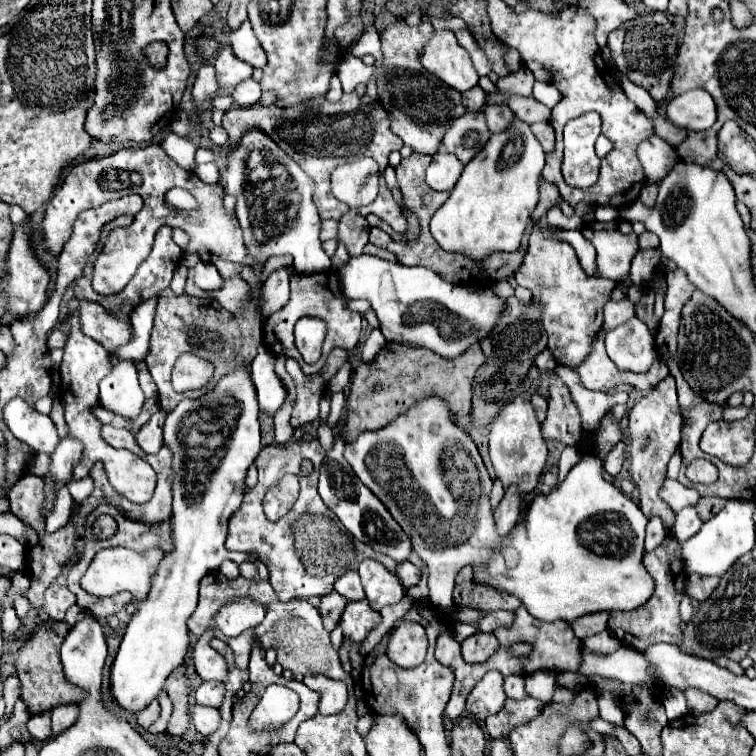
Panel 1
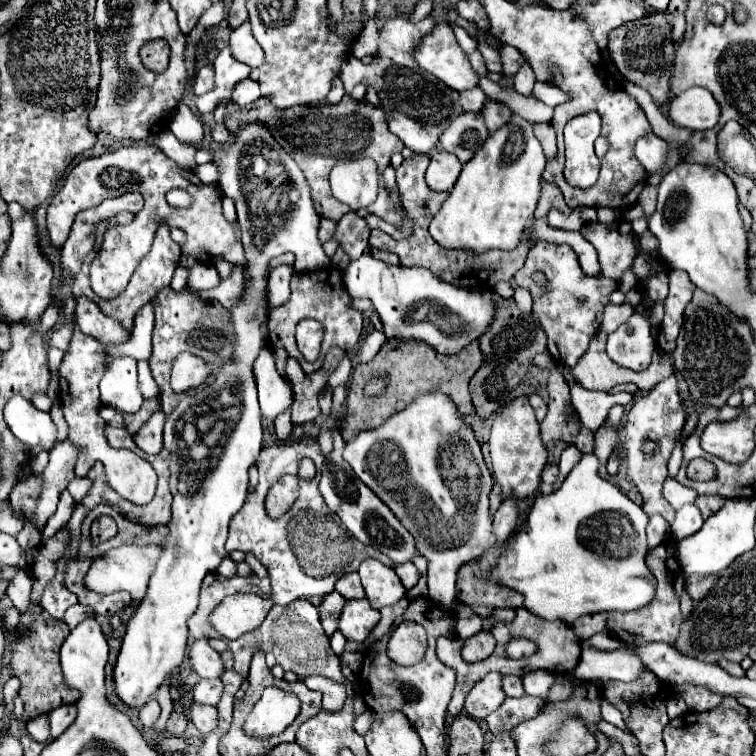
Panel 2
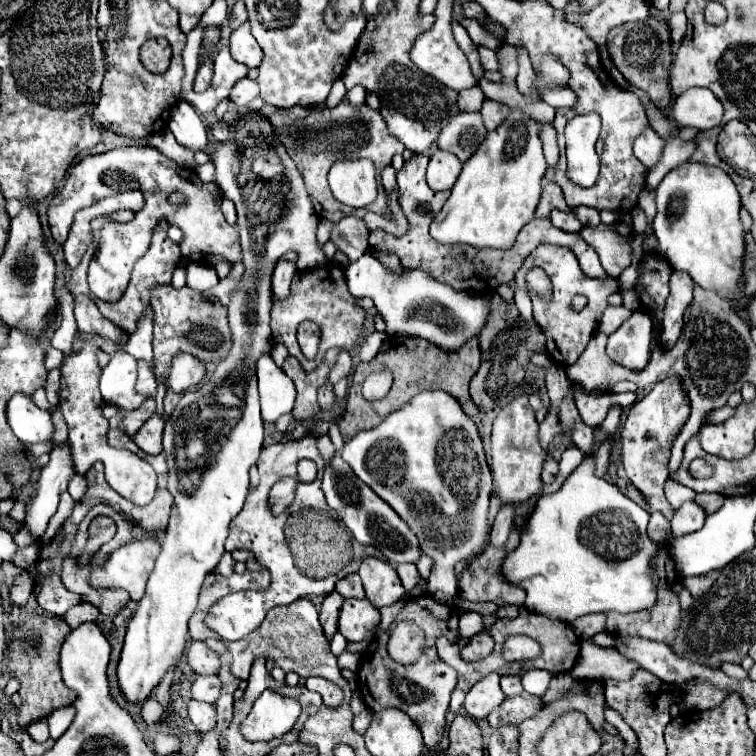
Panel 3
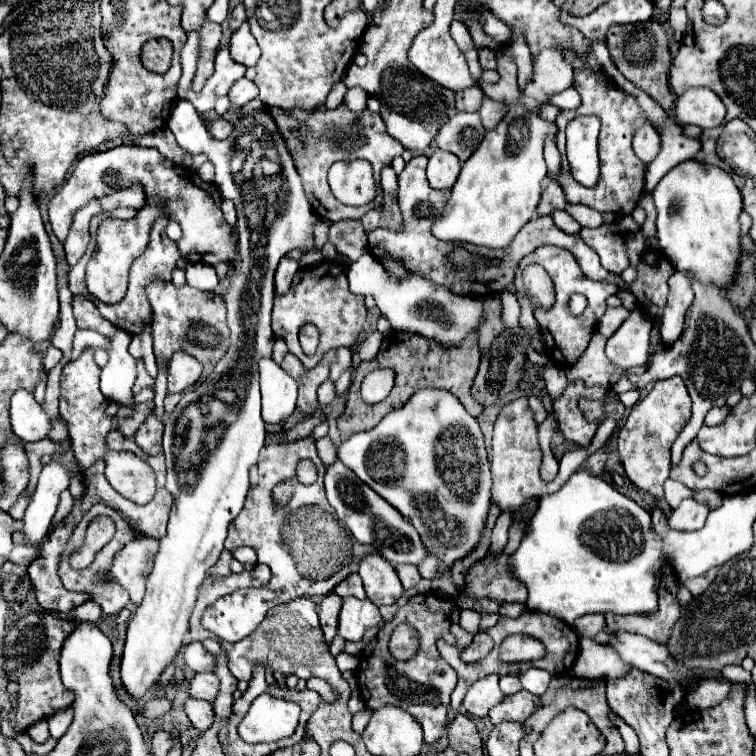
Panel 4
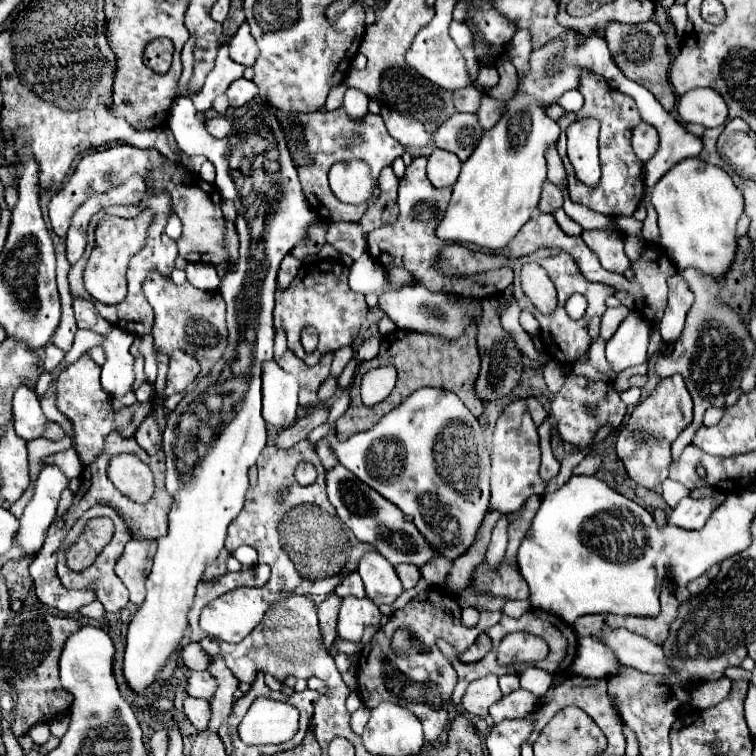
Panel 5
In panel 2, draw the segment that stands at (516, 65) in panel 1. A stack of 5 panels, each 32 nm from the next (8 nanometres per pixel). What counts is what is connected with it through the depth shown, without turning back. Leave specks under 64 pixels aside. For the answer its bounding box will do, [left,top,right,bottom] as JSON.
[501,44,520,78]

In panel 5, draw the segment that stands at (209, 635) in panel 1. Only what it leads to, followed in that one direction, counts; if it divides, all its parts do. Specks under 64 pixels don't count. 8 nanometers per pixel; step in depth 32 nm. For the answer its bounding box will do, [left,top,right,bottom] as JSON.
[182,642,212,670]

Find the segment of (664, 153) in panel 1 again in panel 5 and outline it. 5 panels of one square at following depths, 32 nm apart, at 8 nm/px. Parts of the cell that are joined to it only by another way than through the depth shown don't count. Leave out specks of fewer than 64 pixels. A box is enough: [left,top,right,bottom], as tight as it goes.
[632,122,658,162]

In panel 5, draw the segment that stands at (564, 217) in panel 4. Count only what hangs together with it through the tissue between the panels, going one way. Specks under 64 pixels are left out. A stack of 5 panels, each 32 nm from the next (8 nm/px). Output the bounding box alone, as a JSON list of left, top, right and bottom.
[554,208,582,236]

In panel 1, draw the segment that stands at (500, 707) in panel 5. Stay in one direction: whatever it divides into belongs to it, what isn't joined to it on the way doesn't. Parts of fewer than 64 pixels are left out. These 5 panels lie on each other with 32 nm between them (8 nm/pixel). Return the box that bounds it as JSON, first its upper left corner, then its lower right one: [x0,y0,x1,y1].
[486,696,542,738]

